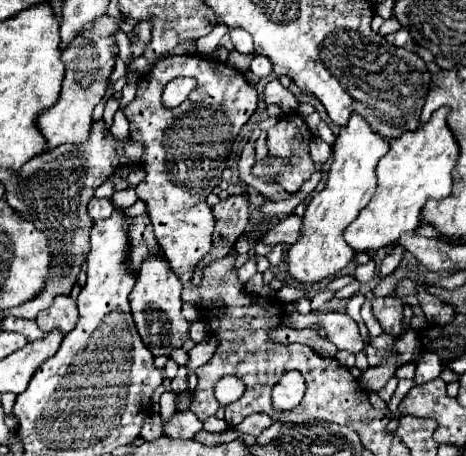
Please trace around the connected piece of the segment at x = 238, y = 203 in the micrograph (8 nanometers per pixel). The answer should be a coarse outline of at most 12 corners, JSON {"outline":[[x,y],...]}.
{"outline":[[244,194],[220,200],[210,260],[224,258],[246,230],[250,200]]}

